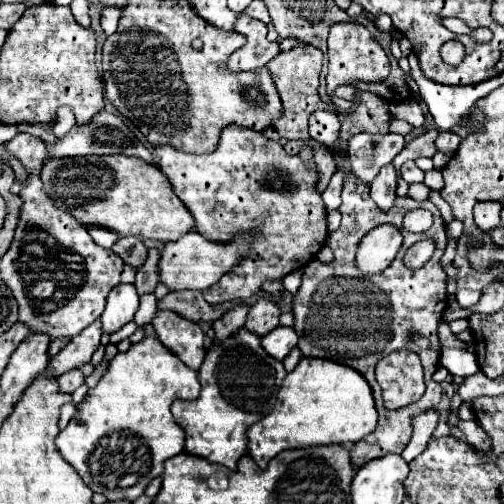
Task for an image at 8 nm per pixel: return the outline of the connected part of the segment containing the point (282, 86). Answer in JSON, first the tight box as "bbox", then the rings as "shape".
{"bbox":[267,44,327,142],"shape":[[[299,44],[287,52],[279,52],[267,68],[273,72],[273,80],[277,84],[281,102],[283,102],[283,116],[273,120],[273,128],[277,134],[285,140],[303,140],[309,142],[309,130],[307,130],[307,118],[313,110],[325,110],[327,104],[319,98],[317,86],[319,86],[319,74],[321,74],[321,50],[309,44]]]}

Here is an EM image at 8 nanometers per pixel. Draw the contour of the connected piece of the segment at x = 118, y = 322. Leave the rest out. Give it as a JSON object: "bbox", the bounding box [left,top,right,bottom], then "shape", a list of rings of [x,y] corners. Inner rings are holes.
{"bbox":[101,284,139,332],"shape":[[[117,284],[109,296],[105,312],[101,314],[103,332],[117,332],[121,326],[133,320],[135,312],[139,308],[139,294],[135,290],[135,284]]]}

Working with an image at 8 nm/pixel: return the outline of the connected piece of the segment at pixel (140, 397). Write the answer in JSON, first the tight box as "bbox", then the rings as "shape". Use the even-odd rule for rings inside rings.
{"bbox":[55,336,201,500],"shape":[[[145,336],[141,342],[133,344],[127,352],[119,352],[119,354],[115,354],[115,356],[111,358],[107,372],[103,374],[103,378],[99,380],[99,384],[87,392],[87,396],[83,398],[83,402],[77,406],[75,416],[69,420],[67,428],[61,430],[59,436],[55,438],[55,444],[57,444],[59,452],[61,452],[61,456],[63,456],[71,466],[75,466],[75,470],[79,472],[79,476],[83,478],[83,482],[85,482],[93,492],[117,490],[119,496],[115,496],[115,498],[135,500],[137,496],[143,494],[143,490],[147,488],[147,484],[163,472],[163,462],[165,462],[167,458],[171,458],[171,456],[175,456],[175,454],[179,454],[179,452],[183,450],[183,428],[179,428],[179,424],[177,424],[175,418],[171,416],[171,404],[173,404],[173,400],[177,400],[179,396],[199,396],[199,390],[201,390],[201,386],[199,386],[199,380],[197,380],[197,372],[191,370],[191,368],[187,368],[171,350],[165,348],[163,342],[159,342],[157,336]]]}

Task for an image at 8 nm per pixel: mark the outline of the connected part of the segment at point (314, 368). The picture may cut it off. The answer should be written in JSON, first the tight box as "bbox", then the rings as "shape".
{"bbox":[247,358,377,468],"shape":[[[301,358],[295,370],[285,376],[273,412],[247,430],[247,450],[259,468],[265,468],[281,450],[329,442],[357,442],[371,434],[375,426],[377,410],[373,390],[359,372],[325,358]]]}

